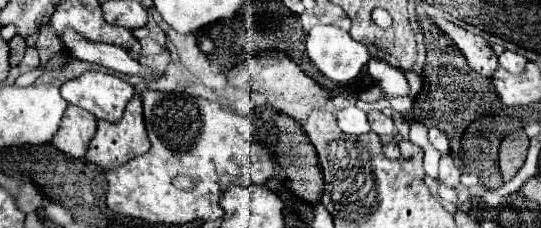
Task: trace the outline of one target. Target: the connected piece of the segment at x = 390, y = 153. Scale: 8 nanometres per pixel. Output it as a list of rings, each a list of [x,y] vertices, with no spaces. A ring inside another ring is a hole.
[[[396,135],[390,143],[386,143],[386,145],[382,147],[382,153],[384,153],[386,159],[390,159],[390,161],[400,161],[400,159],[402,159],[402,153],[400,153],[400,147],[398,147],[400,141],[402,141],[402,137]]]

